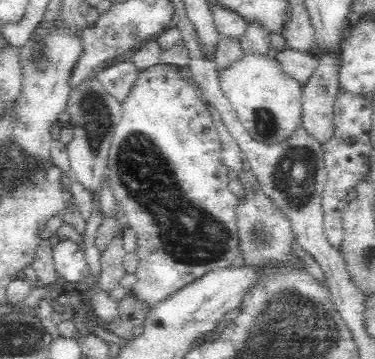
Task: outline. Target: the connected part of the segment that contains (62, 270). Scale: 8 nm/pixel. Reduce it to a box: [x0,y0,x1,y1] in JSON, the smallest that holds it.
[52,241,88,283]

